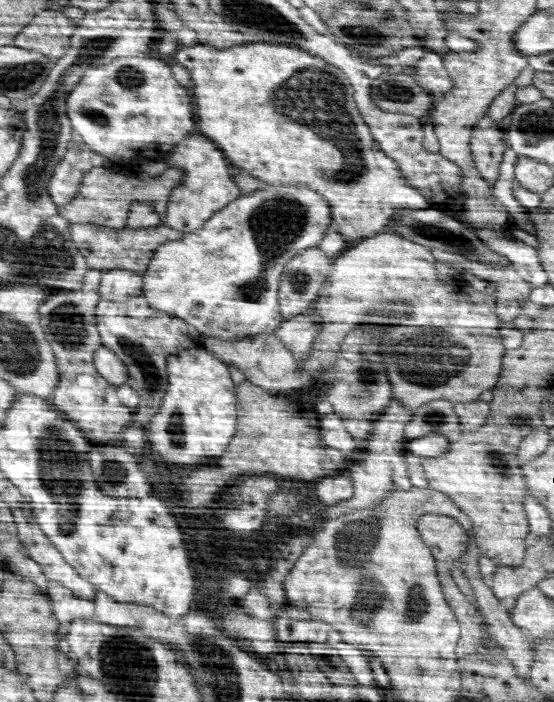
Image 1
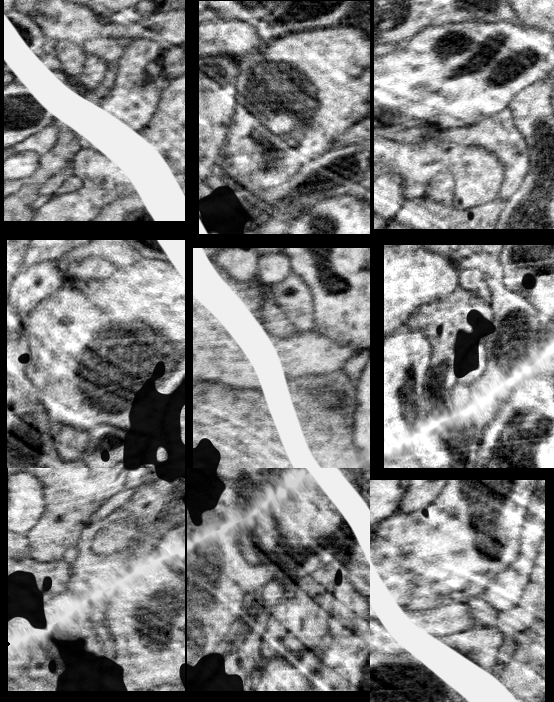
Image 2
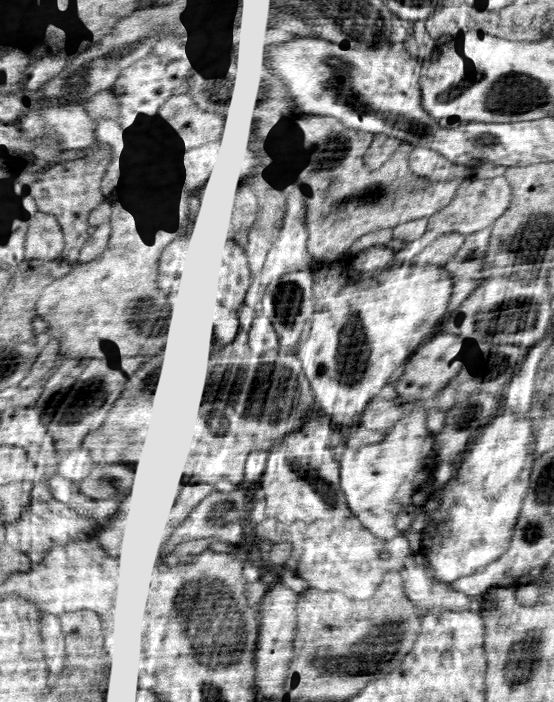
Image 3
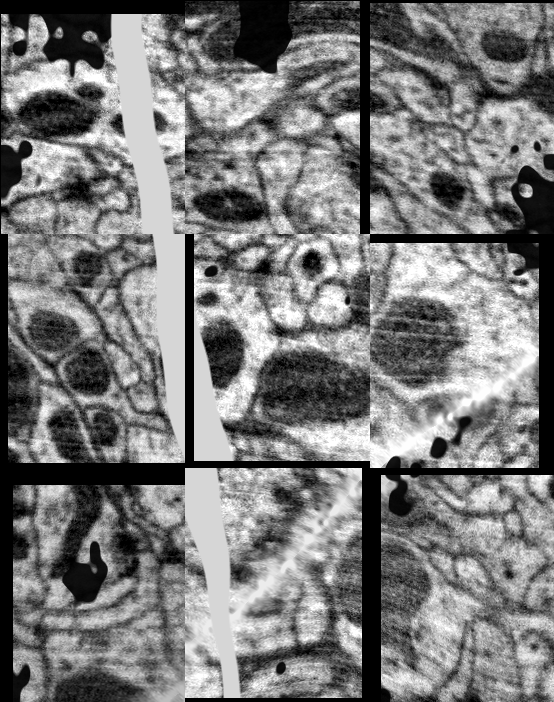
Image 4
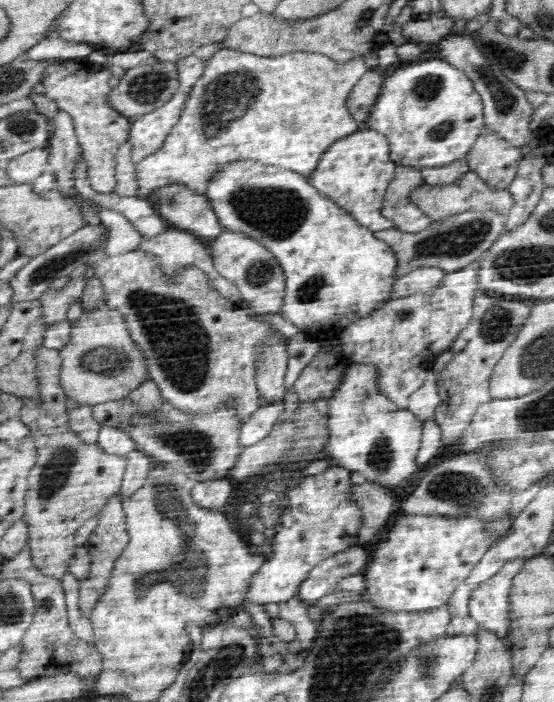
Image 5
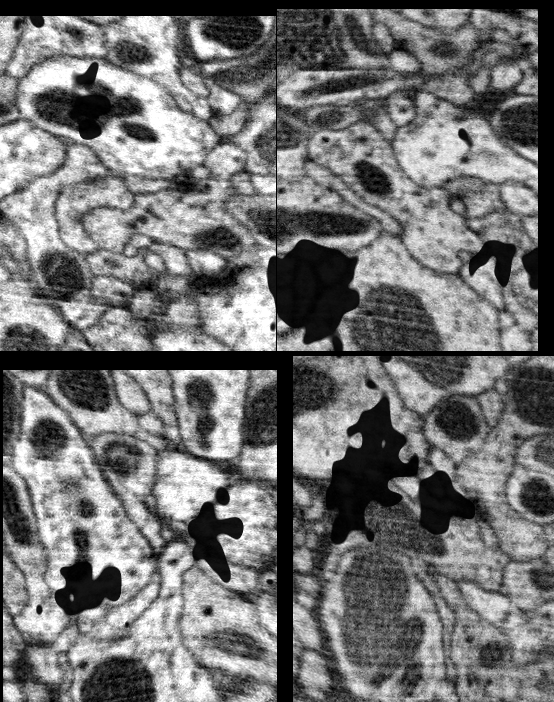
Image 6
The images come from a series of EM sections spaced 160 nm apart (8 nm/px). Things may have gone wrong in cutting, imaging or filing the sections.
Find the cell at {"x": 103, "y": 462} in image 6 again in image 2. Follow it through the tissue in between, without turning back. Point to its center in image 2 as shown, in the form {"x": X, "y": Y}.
{"x": 448, "y": 448}

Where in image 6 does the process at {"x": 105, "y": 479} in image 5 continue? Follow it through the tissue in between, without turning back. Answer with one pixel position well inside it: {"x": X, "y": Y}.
{"x": 549, "y": 395}

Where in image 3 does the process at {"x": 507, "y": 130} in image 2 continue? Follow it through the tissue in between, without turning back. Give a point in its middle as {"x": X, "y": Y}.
{"x": 477, "y": 204}

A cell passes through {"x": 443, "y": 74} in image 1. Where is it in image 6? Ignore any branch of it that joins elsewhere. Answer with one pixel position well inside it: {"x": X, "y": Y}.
{"x": 444, "y": 143}

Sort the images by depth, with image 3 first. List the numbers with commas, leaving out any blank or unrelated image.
3, 4, 6, 2, 1, 5

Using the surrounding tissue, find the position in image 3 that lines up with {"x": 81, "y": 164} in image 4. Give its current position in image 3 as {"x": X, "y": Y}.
{"x": 484, "y": 141}

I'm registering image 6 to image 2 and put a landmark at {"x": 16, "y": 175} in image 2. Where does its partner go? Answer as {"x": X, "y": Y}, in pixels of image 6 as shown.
{"x": 517, "y": 198}

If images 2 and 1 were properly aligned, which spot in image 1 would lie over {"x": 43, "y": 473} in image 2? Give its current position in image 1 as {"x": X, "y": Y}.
{"x": 504, "y": 450}

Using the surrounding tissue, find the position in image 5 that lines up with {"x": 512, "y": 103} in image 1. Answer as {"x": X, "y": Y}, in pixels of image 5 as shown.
{"x": 41, "y": 103}

